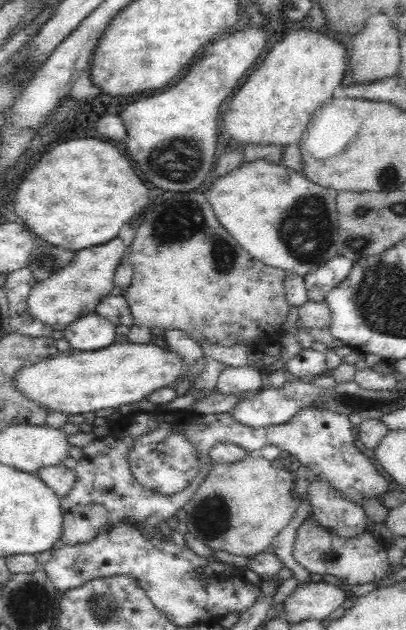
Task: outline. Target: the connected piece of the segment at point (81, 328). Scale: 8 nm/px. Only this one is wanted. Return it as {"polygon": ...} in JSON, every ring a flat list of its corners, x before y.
{"polygon":[[91,313,62,329,70,348,80,351,97,350,116,342,116,326,99,314]]}

